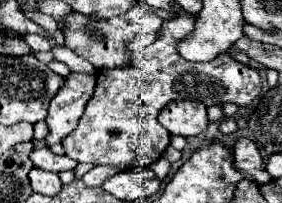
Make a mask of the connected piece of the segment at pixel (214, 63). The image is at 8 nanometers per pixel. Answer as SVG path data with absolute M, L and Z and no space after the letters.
M175 16L163 22L161 40L153 44L151 57L139 62L139 66L103 68L97 72L97 88L87 102L85 114L79 120L75 132L71 132L61 144L65 154L77 162L89 162L95 166L113 166L117 170L129 170L153 164L169 146L169 130L157 122L159 112L171 100L201 98L207 106L235 102L249 106L261 94L261 76L247 64L231 58L229 52L201 64L189 64L177 52L179 42L191 34L191 16Z

